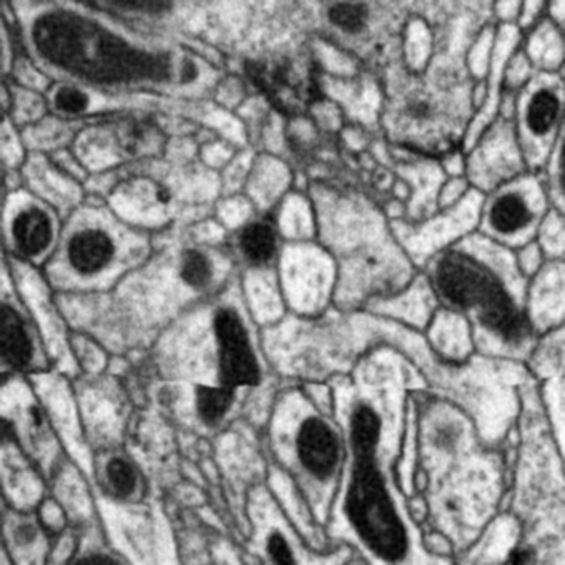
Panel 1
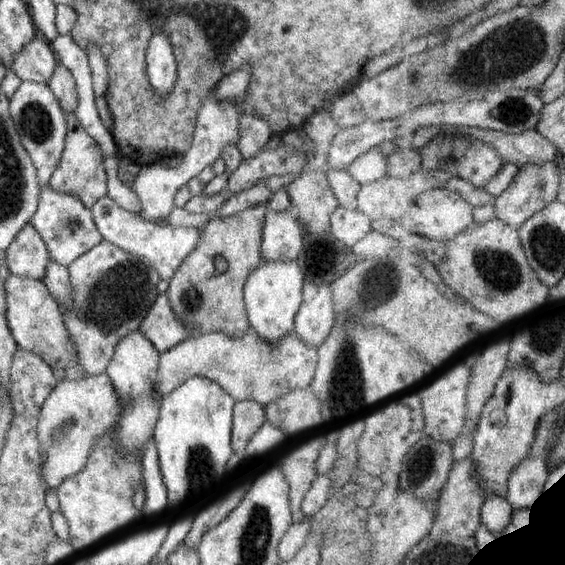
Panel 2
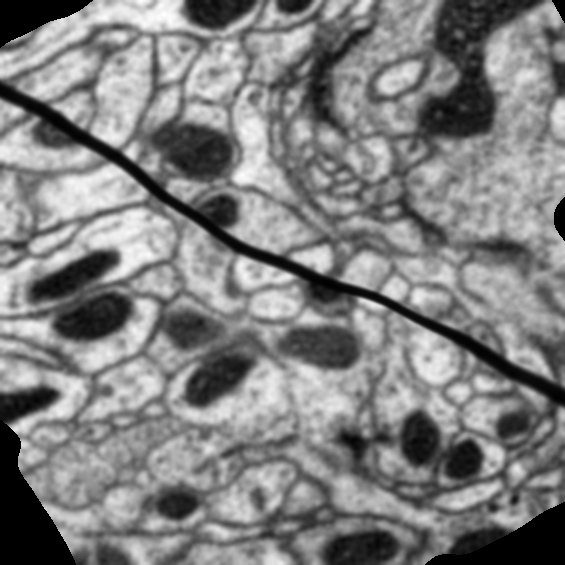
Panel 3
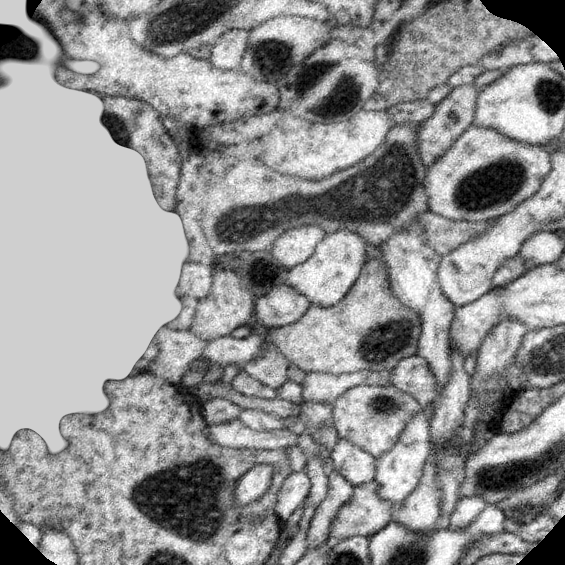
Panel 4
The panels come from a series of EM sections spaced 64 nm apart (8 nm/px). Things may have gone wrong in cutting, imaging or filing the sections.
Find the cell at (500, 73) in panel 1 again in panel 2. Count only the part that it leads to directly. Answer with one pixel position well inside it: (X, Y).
(75, 59)

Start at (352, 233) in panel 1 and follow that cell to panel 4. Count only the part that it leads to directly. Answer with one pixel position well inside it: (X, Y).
(368, 328)

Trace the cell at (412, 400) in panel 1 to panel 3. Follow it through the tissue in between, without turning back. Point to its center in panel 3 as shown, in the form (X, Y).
(41, 245)

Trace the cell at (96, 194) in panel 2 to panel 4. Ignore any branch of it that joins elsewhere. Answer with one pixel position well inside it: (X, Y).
(365, 511)

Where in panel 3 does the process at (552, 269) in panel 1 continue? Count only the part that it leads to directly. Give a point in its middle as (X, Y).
(123, 86)

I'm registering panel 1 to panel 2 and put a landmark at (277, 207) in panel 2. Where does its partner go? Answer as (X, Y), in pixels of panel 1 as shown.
(303, 198)

